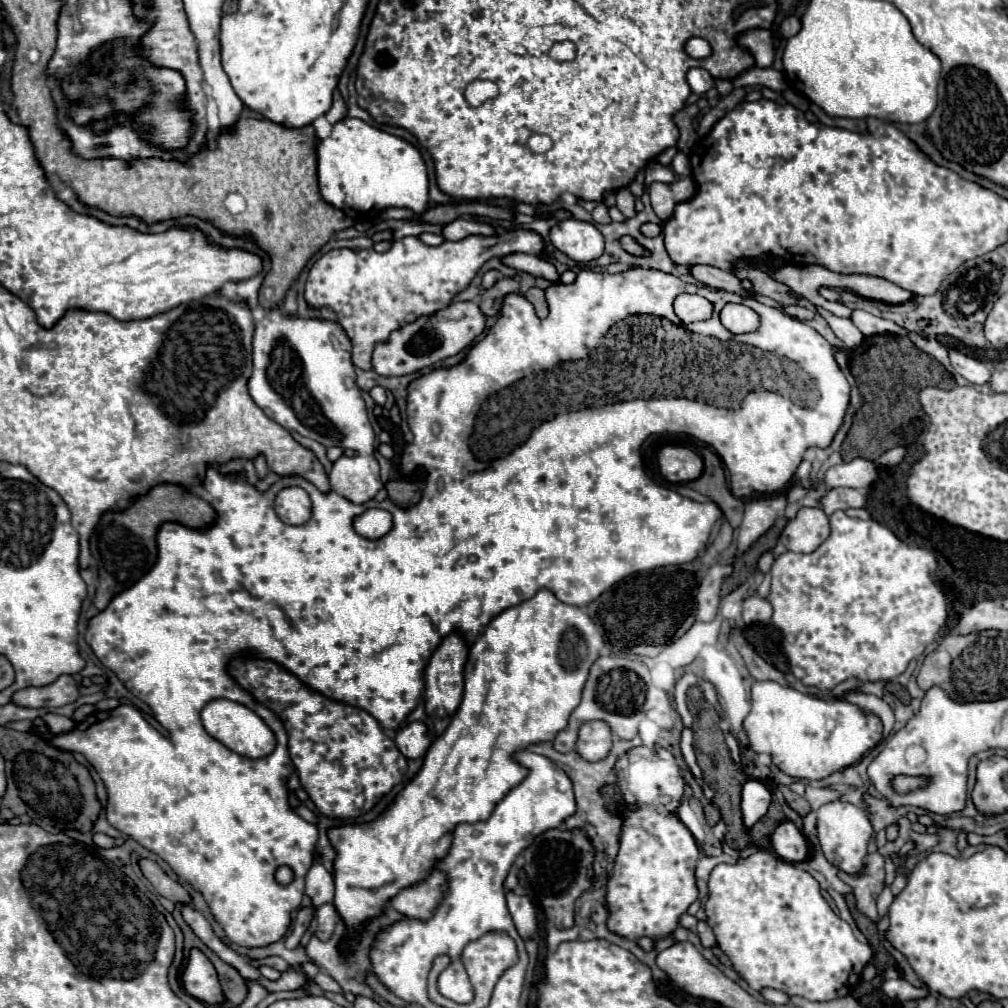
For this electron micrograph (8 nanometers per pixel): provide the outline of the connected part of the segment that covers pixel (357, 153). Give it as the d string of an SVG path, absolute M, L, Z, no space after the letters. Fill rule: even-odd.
M343 118L327 140L317 144L319 188L323 198L355 222L363 222L385 208L409 208L421 214L429 208L427 170L421 152L407 140L387 134L359 118Z

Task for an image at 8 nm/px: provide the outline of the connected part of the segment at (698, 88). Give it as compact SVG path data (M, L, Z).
M691 68L687 72L687 82L695 94L703 94L713 88L713 76L703 68Z

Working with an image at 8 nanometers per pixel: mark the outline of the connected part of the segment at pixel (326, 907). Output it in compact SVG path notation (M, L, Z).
M323 904L317 908L315 912L317 918L317 932L315 936L319 940L329 940L333 936L335 924L337 924L337 914L335 914L335 906L333 904Z

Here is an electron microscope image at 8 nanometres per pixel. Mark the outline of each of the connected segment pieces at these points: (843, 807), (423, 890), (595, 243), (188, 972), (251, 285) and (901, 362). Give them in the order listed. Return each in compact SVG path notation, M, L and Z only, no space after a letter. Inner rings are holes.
M823 804L817 810L817 836L831 864L849 874L857 874L863 866L867 844L873 836L873 824L869 822L867 812L855 804Z
M433 870L431 876L421 882L419 886L411 886L407 890L401 890L393 900L391 906L401 912L407 918L415 918L421 922L427 922L433 918L437 906L445 898L449 878L443 870Z
M561 220L551 228L551 244L575 262L589 262L603 254L603 234L591 222Z
M199 948L189 950L189 958L185 964L181 982L183 982L183 988L187 990L187 994L191 994L193 998L197 998L209 1006L225 1002L225 994L221 990L219 976L217 976L213 964L209 962L209 958Z
M265 272L249 278L249 280L243 280L239 282L239 290L237 290L237 298L243 298L251 308L257 306L257 294L259 294L259 288L263 284L263 278L265 278Z
M899 334L865 338L859 346L851 350L849 370L863 396L863 404L855 412L851 430L841 444L841 456L845 462L853 458L877 460L889 448L913 442L915 434L921 432L923 424L927 424L929 420L919 404L921 388L935 386L951 390L957 386L943 364L917 350L907 336Z

